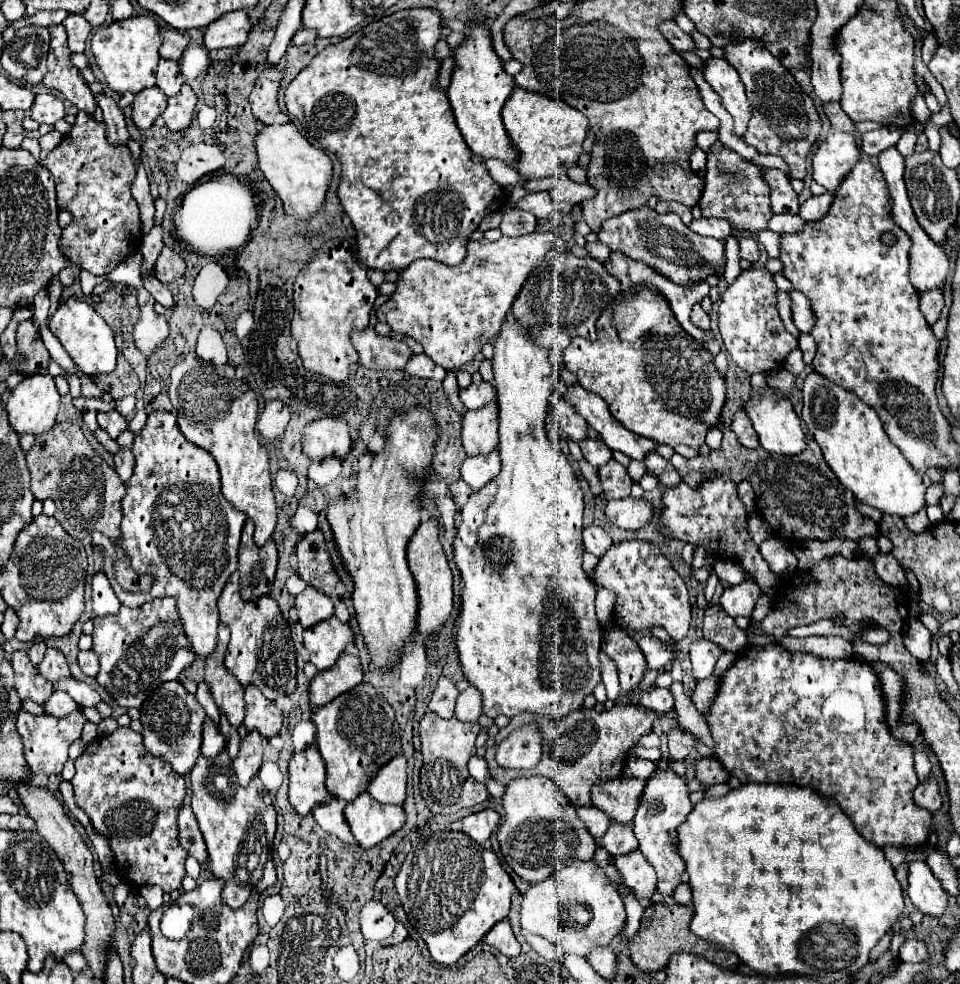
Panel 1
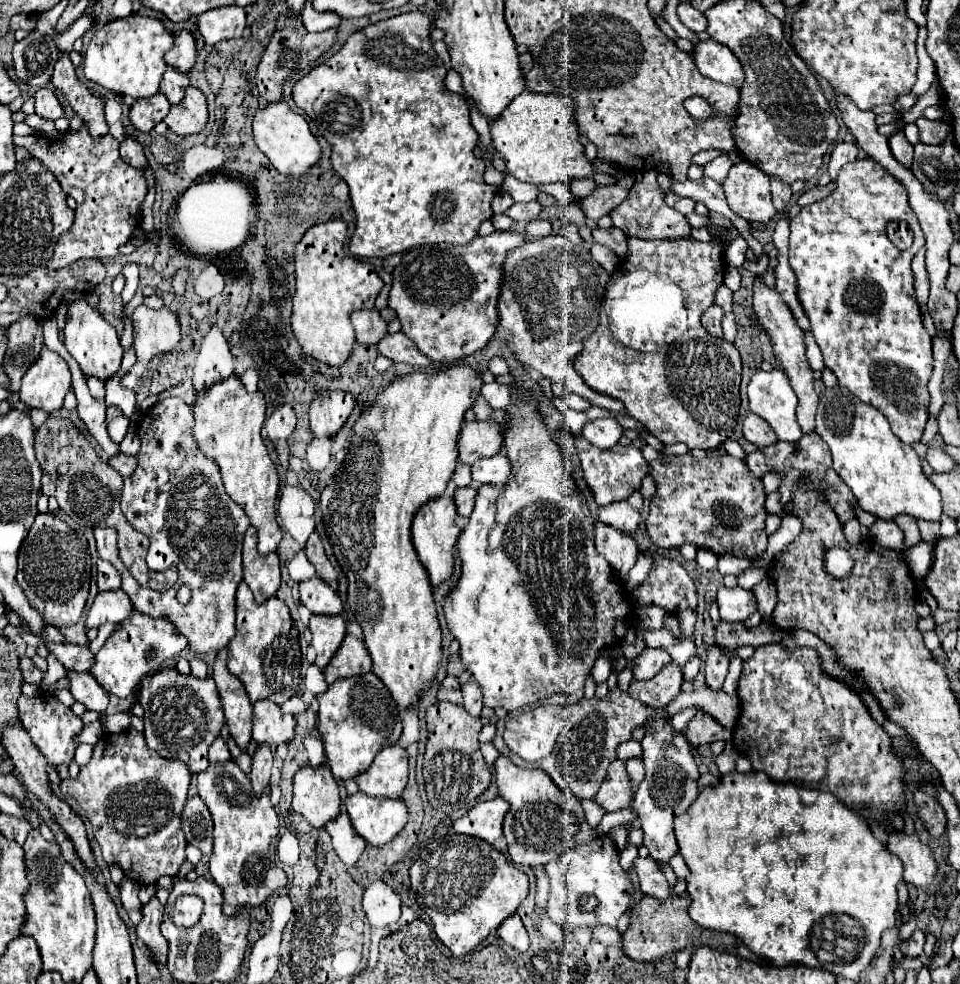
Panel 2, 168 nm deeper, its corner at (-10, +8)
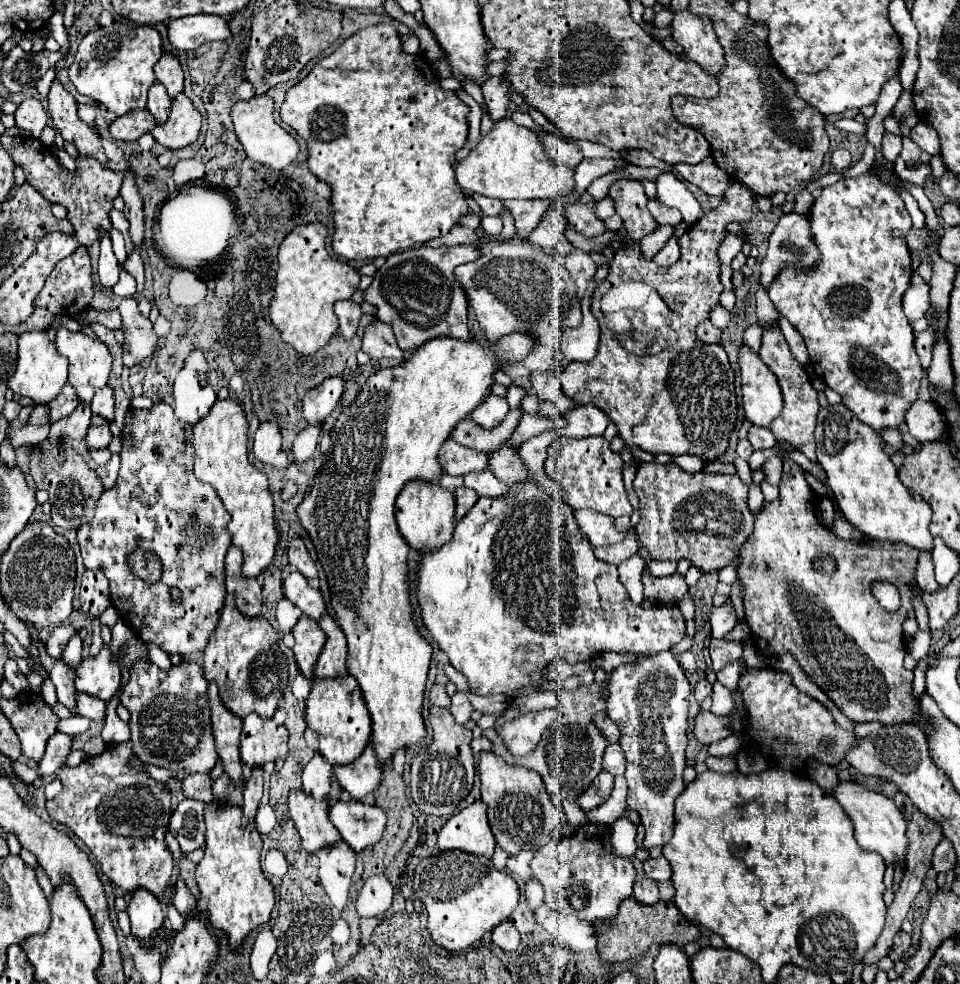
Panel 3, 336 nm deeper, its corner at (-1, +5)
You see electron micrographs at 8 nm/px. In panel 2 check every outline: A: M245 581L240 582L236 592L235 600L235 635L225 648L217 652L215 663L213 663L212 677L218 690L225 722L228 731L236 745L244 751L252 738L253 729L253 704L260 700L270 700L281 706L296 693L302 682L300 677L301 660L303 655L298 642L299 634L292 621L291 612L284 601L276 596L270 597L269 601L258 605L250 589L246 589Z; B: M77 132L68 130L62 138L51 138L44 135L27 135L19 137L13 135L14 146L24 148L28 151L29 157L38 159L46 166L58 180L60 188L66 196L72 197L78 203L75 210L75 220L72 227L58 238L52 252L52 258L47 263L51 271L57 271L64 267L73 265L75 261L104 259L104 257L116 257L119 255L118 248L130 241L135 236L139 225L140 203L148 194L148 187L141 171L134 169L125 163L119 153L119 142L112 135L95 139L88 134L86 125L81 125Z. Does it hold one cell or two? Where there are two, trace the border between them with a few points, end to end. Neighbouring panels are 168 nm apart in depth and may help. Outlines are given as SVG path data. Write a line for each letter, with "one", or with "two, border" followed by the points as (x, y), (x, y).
A: two, border (225, 647), (226, 667), (239, 680), (253, 703)
B: one

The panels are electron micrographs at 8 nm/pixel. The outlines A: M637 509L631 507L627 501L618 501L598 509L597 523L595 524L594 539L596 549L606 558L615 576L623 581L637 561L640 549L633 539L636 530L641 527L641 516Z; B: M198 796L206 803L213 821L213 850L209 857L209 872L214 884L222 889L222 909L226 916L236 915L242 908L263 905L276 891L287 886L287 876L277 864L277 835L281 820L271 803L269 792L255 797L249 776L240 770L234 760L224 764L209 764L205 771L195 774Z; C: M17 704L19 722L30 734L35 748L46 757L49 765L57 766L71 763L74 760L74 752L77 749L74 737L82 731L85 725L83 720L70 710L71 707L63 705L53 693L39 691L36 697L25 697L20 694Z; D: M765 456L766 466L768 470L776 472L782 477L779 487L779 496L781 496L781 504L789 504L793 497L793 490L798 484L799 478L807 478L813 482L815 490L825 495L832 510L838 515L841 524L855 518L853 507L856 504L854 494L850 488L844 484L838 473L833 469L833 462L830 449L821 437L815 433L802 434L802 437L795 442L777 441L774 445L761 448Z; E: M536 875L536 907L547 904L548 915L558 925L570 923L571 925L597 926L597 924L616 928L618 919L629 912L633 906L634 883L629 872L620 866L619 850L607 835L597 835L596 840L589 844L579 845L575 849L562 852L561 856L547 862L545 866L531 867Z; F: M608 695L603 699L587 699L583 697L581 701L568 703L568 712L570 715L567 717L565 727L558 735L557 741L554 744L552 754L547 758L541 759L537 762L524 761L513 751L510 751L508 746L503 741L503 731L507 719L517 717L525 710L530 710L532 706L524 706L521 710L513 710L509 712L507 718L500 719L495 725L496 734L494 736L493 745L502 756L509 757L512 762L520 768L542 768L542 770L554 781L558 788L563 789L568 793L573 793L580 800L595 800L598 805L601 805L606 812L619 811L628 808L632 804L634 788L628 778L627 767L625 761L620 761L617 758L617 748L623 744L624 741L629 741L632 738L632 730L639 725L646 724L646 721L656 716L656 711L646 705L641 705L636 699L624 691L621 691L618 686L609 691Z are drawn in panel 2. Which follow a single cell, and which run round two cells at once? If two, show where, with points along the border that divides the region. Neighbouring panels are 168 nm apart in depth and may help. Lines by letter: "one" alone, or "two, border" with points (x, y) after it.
A: two, border (597, 521), (600, 520), (627, 535), (633, 536)
B: one
C: one
D: one
E: two, border (545, 866), (544, 872), (548, 878), (547, 903)
F: two, border (617, 758), (608, 766), (593, 799)

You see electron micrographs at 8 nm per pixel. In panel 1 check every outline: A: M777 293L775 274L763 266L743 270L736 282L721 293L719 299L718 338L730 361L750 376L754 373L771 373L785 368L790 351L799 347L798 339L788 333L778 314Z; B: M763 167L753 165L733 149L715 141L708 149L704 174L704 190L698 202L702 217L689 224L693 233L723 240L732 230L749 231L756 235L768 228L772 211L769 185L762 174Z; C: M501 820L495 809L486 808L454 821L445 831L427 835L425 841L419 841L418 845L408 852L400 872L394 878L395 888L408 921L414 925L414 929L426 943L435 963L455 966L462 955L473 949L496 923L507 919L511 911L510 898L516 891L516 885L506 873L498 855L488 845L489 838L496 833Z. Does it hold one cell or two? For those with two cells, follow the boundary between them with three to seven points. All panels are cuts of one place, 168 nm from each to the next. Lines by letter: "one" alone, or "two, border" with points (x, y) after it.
A: one
B: two, border (702, 216), (726, 219), (733, 227)
C: two, border (450, 828), (463, 832), (477, 843), (487, 845)

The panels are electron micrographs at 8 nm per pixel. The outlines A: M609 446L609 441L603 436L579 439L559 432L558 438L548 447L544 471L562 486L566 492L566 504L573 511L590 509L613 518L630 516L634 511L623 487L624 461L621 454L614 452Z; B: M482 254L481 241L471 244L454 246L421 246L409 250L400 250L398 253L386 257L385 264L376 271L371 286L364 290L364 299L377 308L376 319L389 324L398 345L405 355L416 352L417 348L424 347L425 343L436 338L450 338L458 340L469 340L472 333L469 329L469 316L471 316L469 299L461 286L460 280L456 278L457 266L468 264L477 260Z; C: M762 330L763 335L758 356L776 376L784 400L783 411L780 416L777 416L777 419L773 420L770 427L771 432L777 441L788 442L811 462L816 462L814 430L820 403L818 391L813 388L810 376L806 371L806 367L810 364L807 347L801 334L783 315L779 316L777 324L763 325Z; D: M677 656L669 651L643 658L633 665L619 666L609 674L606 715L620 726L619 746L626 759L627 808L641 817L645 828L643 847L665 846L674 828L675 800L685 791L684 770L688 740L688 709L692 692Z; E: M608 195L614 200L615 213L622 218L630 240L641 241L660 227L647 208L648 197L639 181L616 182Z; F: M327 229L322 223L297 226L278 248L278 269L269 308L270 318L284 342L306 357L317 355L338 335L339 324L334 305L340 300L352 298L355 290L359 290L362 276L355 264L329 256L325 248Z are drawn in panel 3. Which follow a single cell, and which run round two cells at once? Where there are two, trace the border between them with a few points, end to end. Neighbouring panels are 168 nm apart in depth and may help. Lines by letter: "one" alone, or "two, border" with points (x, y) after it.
A: one
B: one
C: two, border (777, 324), (790, 352), (805, 367)
D: one
E: one
F: one

